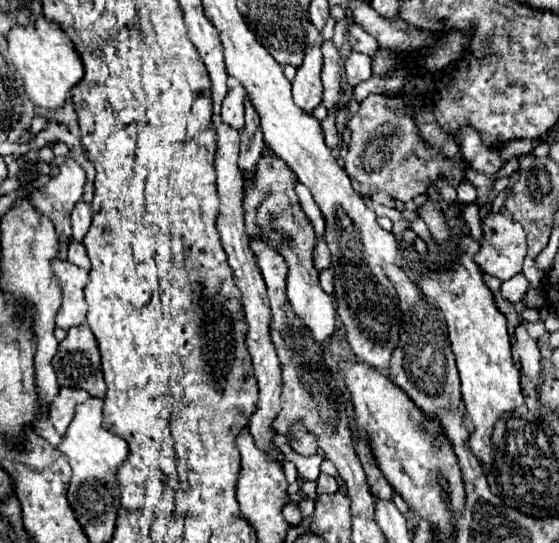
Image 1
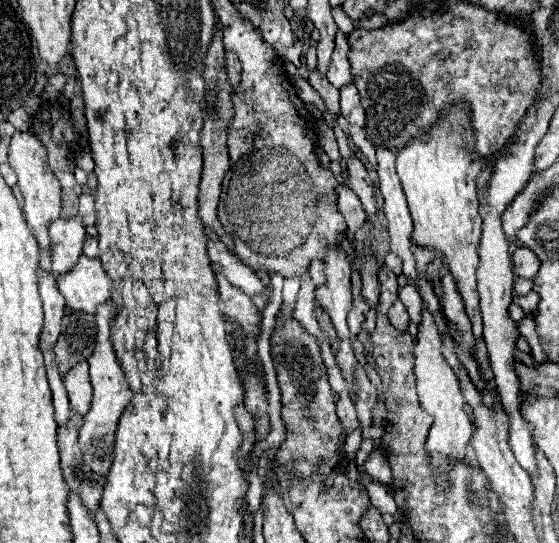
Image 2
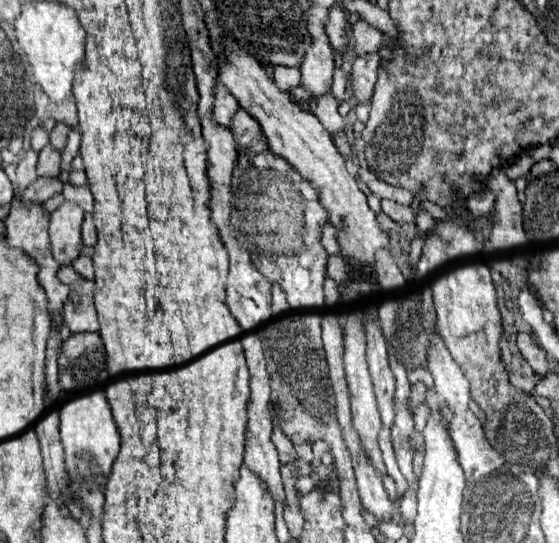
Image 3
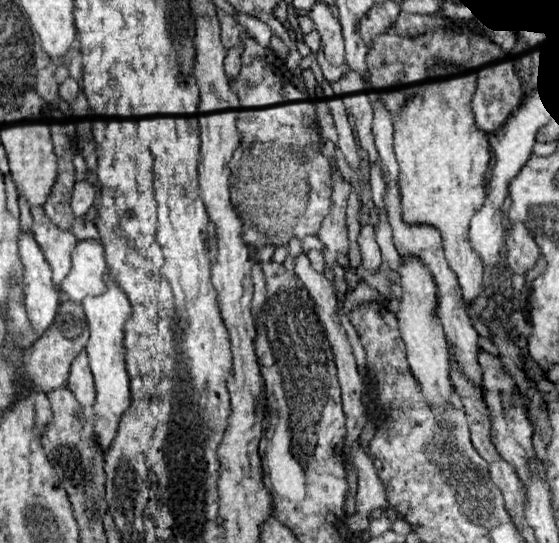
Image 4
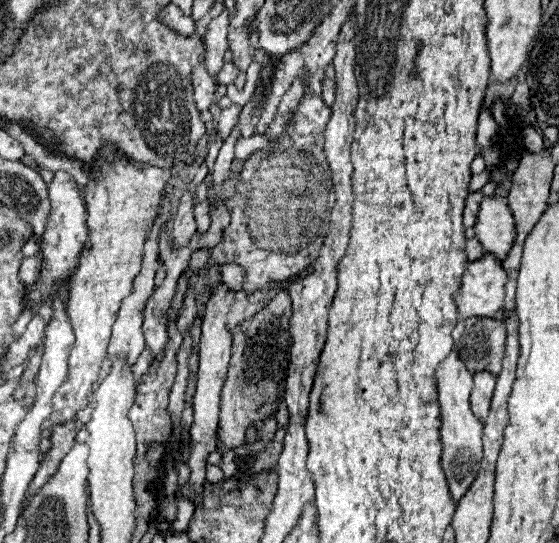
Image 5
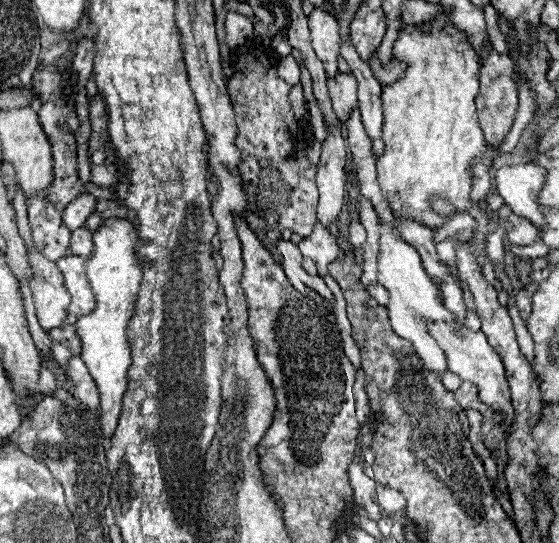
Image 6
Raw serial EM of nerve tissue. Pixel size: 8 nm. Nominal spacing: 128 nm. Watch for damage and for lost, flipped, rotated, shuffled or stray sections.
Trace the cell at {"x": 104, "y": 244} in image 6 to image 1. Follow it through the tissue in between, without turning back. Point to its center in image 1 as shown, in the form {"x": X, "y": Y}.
{"x": 93, "y": 448}

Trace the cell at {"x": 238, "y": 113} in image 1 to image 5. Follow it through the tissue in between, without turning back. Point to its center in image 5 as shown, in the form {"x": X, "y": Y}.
{"x": 328, "y": 85}

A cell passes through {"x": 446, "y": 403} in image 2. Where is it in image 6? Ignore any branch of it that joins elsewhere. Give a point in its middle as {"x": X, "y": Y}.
{"x": 412, "y": 298}

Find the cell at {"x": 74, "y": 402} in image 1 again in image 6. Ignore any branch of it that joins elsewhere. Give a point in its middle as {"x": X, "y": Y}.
{"x": 87, "y": 391}

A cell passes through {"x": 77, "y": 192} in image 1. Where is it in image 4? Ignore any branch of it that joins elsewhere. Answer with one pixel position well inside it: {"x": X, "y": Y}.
{"x": 57, "y": 245}

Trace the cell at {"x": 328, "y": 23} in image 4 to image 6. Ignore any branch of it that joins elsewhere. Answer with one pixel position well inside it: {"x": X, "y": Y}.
{"x": 326, "y": 30}

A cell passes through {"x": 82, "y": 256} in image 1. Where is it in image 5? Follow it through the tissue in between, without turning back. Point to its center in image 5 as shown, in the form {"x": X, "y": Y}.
{"x": 474, "y": 251}

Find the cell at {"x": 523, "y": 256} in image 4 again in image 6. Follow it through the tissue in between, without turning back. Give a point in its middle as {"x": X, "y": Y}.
{"x": 520, "y": 232}

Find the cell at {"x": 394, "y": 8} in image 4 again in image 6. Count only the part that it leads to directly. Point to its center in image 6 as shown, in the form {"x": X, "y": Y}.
{"x": 370, "y": 23}

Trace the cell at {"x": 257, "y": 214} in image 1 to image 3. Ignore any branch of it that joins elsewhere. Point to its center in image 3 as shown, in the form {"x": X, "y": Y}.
{"x": 276, "y": 218}

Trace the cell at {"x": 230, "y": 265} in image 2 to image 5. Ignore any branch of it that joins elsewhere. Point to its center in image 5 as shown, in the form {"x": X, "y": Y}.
{"x": 225, "y": 309}

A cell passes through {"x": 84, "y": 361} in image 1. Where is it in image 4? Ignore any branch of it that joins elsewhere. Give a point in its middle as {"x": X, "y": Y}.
{"x": 48, "y": 366}

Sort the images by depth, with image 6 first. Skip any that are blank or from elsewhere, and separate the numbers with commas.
6, 4, 2, 5, 3, 1

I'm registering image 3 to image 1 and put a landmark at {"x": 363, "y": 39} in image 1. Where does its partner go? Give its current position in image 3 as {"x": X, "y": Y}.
{"x": 374, "y": 40}

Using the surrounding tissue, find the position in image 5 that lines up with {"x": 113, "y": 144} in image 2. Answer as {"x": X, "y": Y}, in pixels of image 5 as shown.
{"x": 447, "y": 142}

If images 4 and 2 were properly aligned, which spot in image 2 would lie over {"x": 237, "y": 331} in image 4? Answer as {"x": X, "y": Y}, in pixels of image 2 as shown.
{"x": 237, "y": 339}

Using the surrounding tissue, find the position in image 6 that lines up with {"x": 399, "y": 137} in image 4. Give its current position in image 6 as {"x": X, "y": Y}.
{"x": 393, "y": 145}

